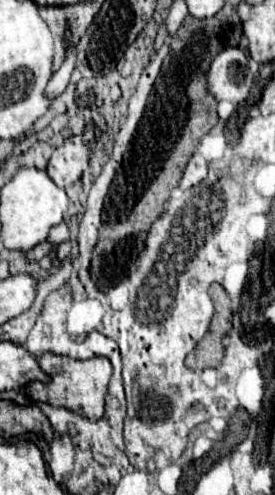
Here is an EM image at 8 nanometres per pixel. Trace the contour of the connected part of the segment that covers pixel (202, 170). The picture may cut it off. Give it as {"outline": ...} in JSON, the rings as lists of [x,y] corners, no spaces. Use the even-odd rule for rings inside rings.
{"outline":[[[195,153],[189,159],[189,163],[187,163],[185,171],[183,171],[183,177],[179,181],[179,187],[181,189],[189,189],[193,185],[199,185],[205,177],[207,177],[207,161],[199,153]]]}

